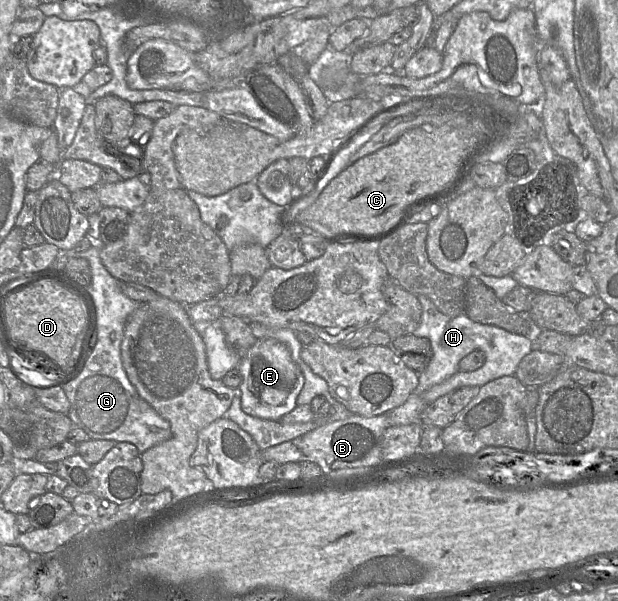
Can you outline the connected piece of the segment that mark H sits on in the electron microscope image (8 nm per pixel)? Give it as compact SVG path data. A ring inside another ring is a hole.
M416 295L422 306L422 315L419 326L413 334L417 337L427 338L430 341L432 356L427 367L418 373L418 385L408 399L399 407L386 414L389 417L390 426L409 425L420 422L420 414L426 407L421 394L432 386L439 384L454 375L459 387L481 387L489 381L503 376L515 374L520 361L534 349L534 335L523 336L514 334L504 329L480 324L471 320L465 313L449 317L441 313L433 302L424 295ZM474 350L480 350L485 354L485 363L482 367L471 372L459 371L459 362Z

